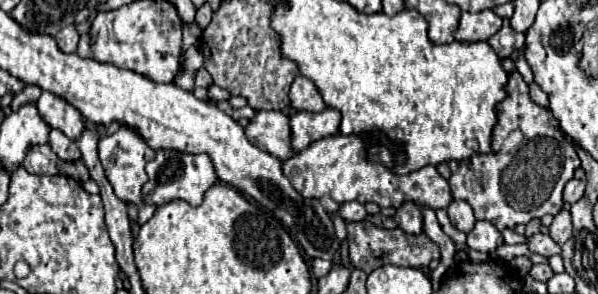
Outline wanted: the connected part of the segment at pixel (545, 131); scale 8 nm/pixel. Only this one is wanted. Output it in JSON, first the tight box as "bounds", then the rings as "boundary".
{"bounds":[450,70,580,230],"boundary":[[[518,70],[508,74],[504,84],[506,98],[496,104],[496,126],[492,136],[498,136],[498,150],[490,150],[488,154],[474,154],[466,160],[452,160],[450,166],[450,190],[454,200],[464,200],[472,206],[476,220],[488,220],[498,230],[514,228],[516,224],[528,224],[532,218],[542,218],[544,214],[558,214],[564,206],[562,188],[570,178],[574,178],[576,168],[580,166],[580,158],[572,142],[566,140],[564,132],[554,124],[552,112],[544,106],[538,106],[528,96],[528,84],[520,76]]]}

